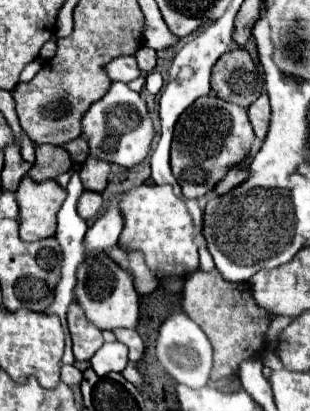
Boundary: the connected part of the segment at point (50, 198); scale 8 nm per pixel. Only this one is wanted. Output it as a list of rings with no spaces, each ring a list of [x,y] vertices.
[[[24,178],[16,190],[20,206],[20,238],[34,242],[54,236],[56,214],[66,200],[66,190],[56,180],[34,182]]]

